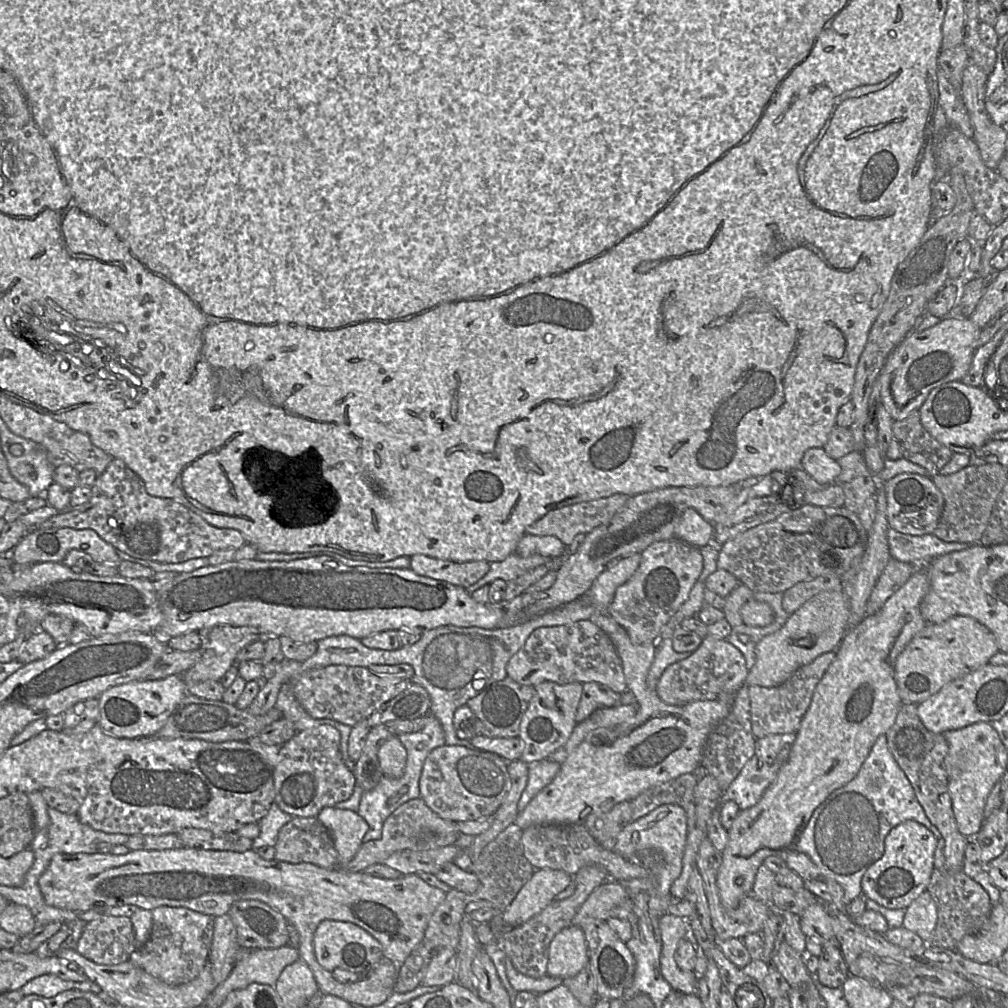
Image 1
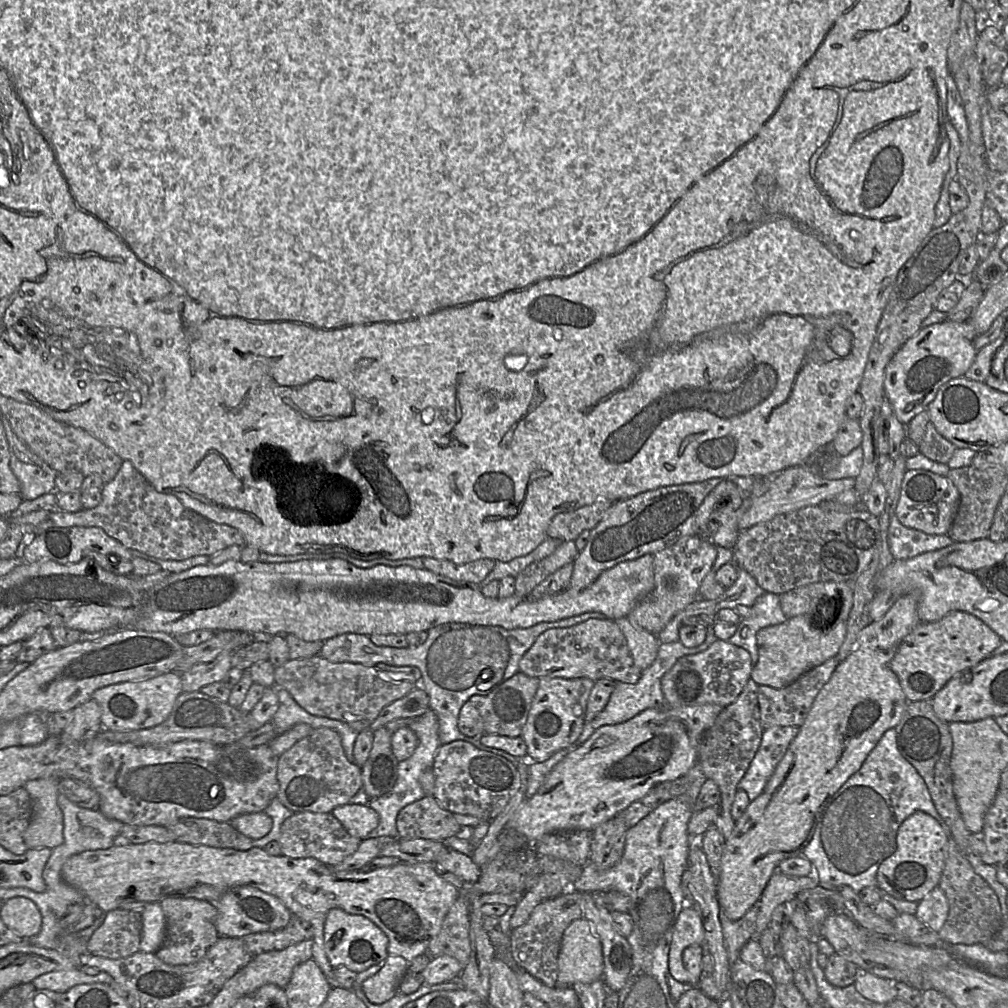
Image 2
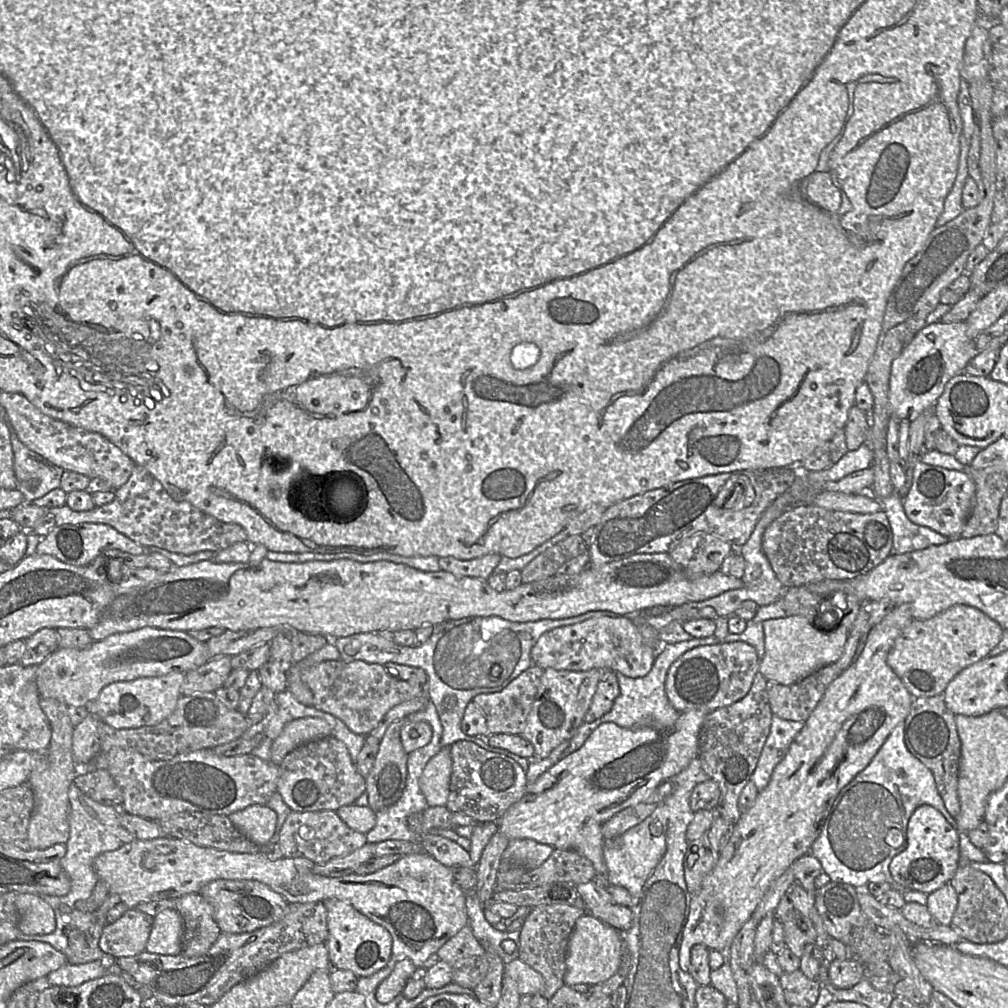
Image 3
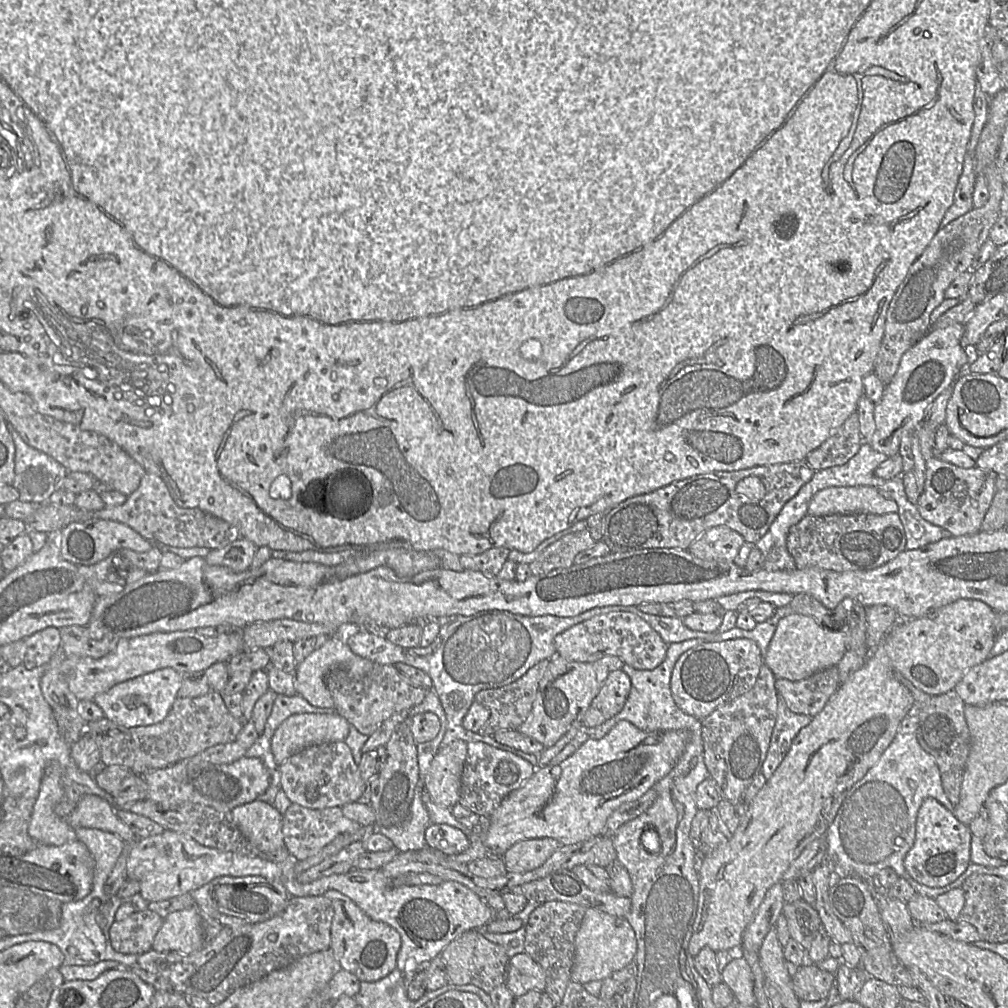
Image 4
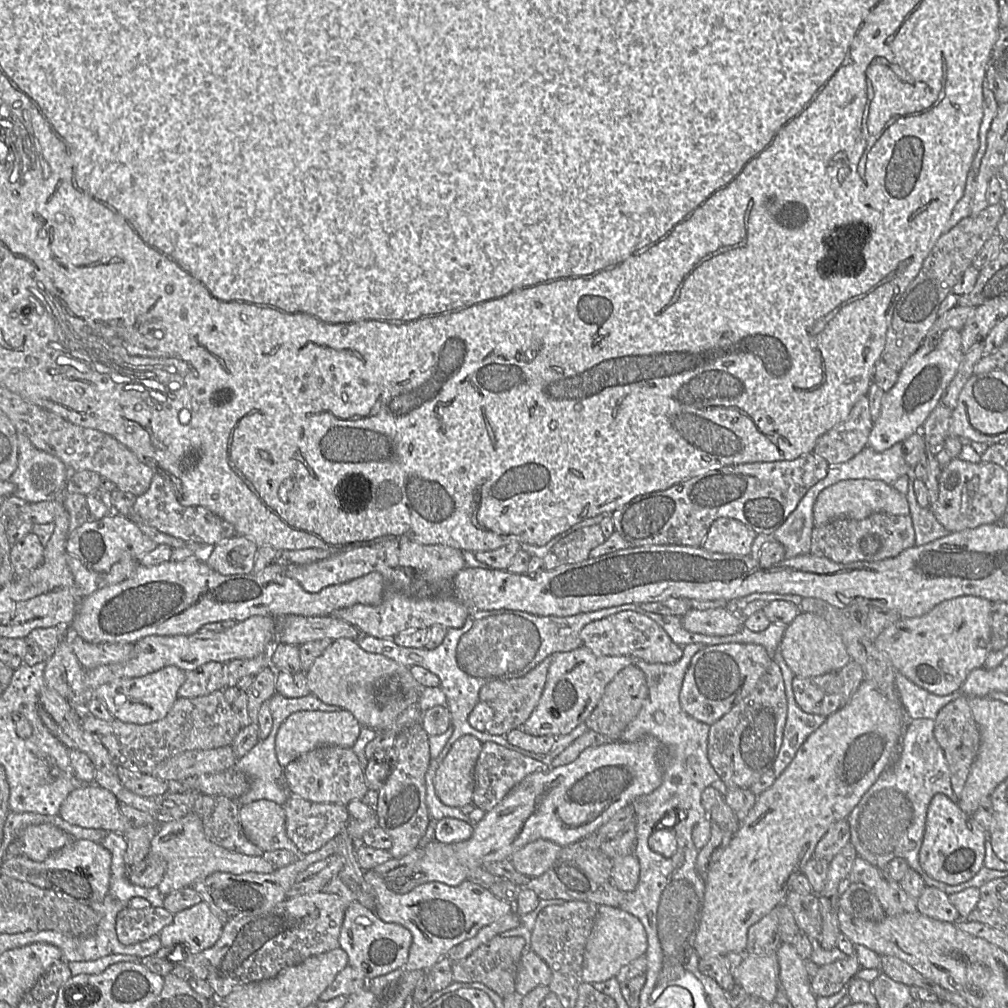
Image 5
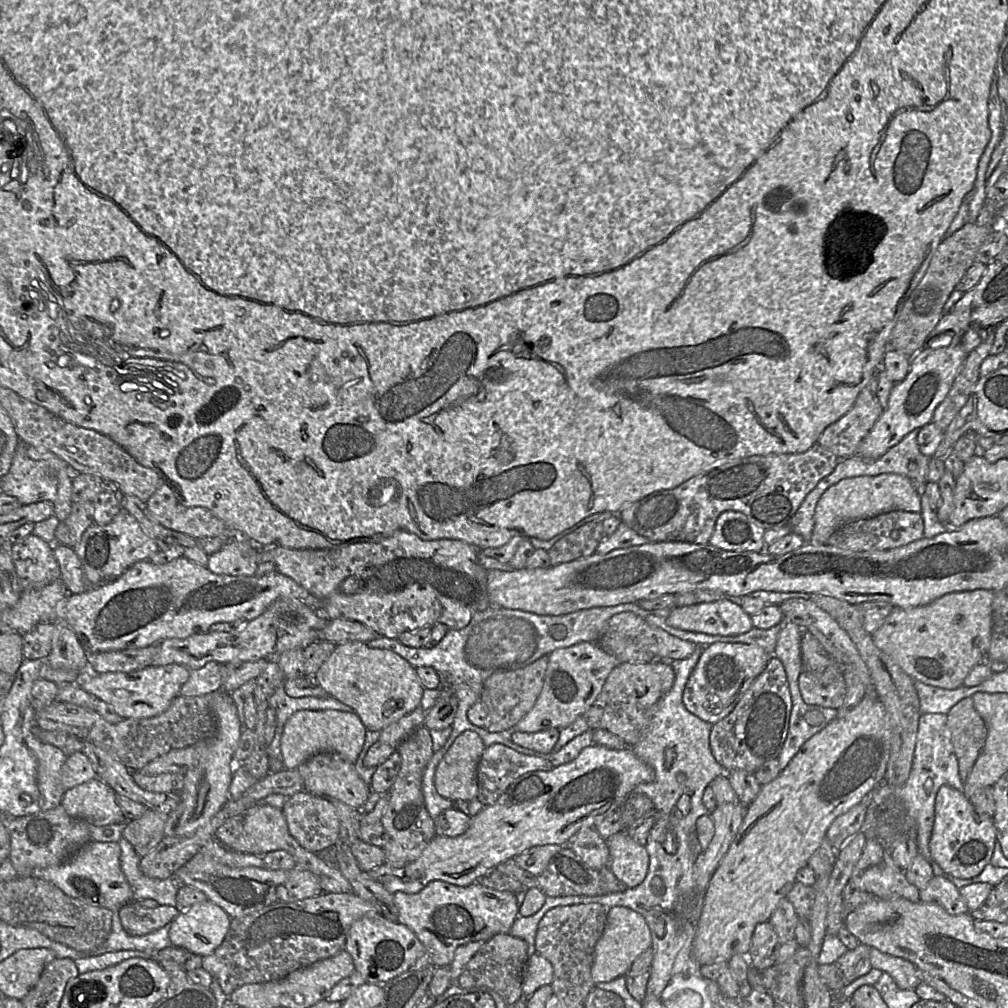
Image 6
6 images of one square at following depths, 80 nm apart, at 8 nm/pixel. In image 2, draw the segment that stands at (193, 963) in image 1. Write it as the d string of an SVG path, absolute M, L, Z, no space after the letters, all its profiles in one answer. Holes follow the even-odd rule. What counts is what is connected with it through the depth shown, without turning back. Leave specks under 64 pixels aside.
M178 897L166 898L159 903L166 918L166 937L155 955L169 965L187 965L200 960L219 938L215 924L217 917L215 904L205 900Z

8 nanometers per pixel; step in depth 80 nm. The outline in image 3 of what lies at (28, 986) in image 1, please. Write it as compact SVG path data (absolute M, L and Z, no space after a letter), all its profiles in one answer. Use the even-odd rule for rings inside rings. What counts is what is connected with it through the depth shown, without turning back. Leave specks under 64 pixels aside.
M99 960L62 966L56 971L50 972L46 978L51 986L78 986L84 982L98 979L105 975L121 975L121 969L117 964L104 966Z

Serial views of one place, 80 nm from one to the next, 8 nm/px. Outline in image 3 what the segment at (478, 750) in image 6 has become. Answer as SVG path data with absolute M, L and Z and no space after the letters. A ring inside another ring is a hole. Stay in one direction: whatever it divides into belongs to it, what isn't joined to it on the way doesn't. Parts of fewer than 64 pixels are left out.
M450 747L442 749L426 764L419 779L429 806L445 806L449 797L452 758Z

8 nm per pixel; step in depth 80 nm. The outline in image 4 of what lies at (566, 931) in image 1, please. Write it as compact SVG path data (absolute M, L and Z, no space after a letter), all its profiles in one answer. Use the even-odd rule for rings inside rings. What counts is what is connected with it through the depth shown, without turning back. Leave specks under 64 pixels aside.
M587 909L575 938L571 981L581 984L602 981L614 972L634 963L637 942L626 918L618 918L598 909Z

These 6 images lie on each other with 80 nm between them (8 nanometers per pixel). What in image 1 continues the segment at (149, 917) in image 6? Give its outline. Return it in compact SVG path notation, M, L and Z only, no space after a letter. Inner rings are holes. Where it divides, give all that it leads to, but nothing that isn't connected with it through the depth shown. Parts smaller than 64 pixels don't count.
M100 914L87 922L75 950L102 965L114 965L129 959L136 949L130 917Z

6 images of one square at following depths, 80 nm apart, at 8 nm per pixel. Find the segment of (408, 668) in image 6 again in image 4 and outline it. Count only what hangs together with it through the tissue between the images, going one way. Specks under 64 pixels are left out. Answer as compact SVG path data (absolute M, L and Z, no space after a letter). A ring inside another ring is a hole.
M333 634L328 641L319 649L312 652L294 671L294 686L298 695L302 696L311 705L319 708L333 708L333 698L325 684L325 677L334 668L341 667L348 674L360 679L365 677L374 668L374 662L354 654L349 646L341 639L341 636Z

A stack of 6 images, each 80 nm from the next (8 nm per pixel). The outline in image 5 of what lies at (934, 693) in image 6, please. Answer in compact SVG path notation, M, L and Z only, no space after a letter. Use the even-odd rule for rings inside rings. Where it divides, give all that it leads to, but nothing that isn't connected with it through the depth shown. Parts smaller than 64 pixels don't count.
M896 671L895 679L900 700L910 719L934 719L945 705L963 695L960 690L948 695L935 695L919 687L899 671Z

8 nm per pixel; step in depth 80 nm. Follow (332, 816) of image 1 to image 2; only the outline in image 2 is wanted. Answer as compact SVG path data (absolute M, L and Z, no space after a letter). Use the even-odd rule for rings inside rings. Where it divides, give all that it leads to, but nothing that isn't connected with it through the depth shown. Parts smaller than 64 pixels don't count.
M345 804L335 807L331 813L337 818L347 832L361 840L376 828L378 814L367 804Z

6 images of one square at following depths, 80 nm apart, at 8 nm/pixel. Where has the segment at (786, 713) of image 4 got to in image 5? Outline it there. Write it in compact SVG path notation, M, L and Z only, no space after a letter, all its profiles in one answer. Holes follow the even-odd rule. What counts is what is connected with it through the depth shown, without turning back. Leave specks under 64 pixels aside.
M779 648L775 652L773 659L781 668L787 698L787 719L784 727L783 740L772 766L777 777L792 761L797 750L806 738L823 724L827 716L806 713L799 707L792 689L792 682L795 675L786 664Z

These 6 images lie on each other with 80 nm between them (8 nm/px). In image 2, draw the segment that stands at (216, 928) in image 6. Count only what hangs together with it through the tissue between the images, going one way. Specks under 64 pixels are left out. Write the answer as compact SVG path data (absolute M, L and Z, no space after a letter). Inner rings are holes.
M150 903L141 913L142 933L139 951L154 953L166 937L166 918L159 903Z

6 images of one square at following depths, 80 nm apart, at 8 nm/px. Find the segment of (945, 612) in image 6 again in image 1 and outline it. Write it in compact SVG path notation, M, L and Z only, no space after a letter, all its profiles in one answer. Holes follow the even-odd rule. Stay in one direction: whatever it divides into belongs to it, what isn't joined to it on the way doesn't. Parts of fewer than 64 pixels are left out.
M954 616L940 624L927 624L904 648L894 664L899 696L904 704L919 704L946 684L989 663L999 651L996 636L969 616Z

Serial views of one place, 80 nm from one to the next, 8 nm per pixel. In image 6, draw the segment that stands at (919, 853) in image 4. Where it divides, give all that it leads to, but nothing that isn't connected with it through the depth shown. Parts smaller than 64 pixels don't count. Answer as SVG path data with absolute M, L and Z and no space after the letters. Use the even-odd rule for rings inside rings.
M942 786L935 799L935 817L929 841L929 860L939 867L941 874L955 879L978 876L990 864L997 843L993 818L982 817L965 794Z

